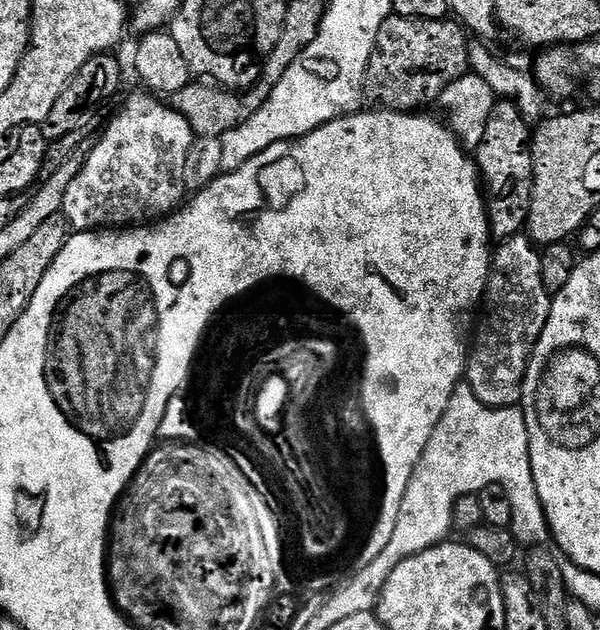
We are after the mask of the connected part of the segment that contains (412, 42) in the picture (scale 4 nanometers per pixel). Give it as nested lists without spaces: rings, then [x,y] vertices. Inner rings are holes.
[[[387,17],[376,38],[376,49],[364,77],[367,96],[384,107],[416,111],[423,101],[439,98],[442,90],[470,69],[470,48],[465,26],[456,19]]]

